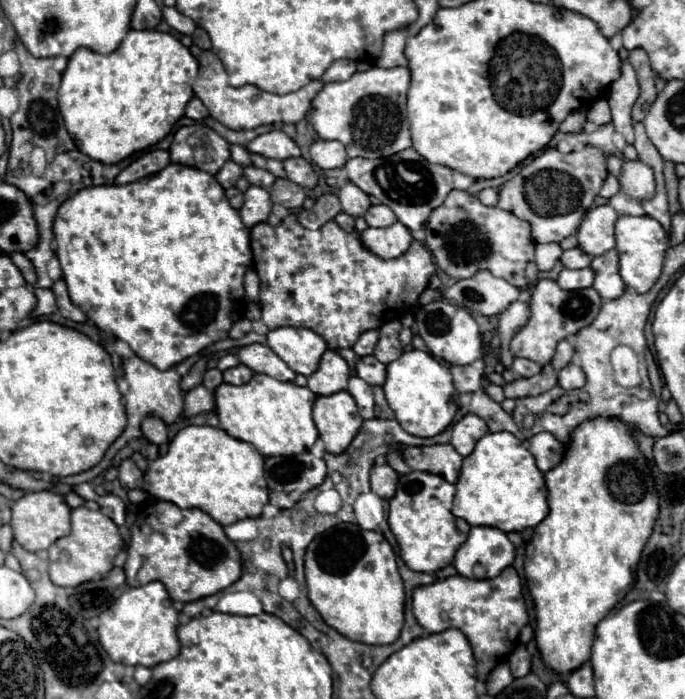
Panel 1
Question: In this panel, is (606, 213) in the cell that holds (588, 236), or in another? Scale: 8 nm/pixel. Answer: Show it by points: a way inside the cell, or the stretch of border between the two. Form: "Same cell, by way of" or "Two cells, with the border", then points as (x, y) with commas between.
Same cell, by way of (583, 233)

